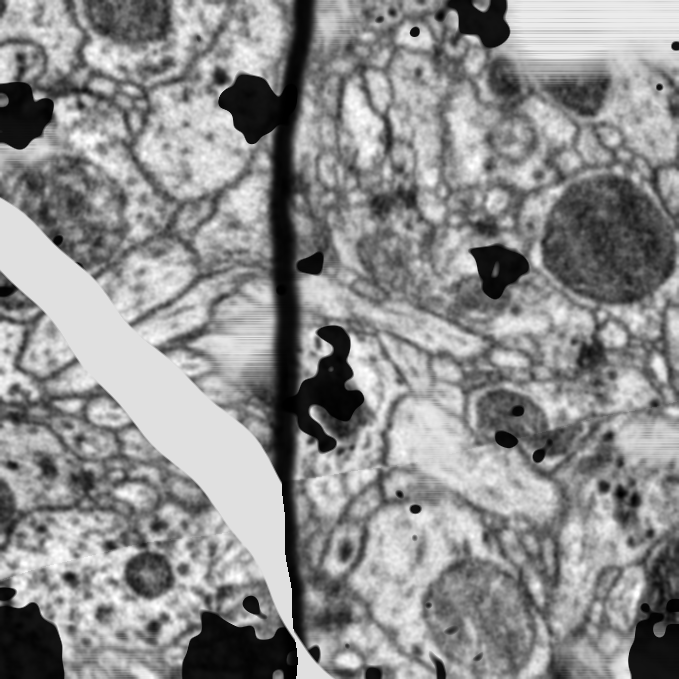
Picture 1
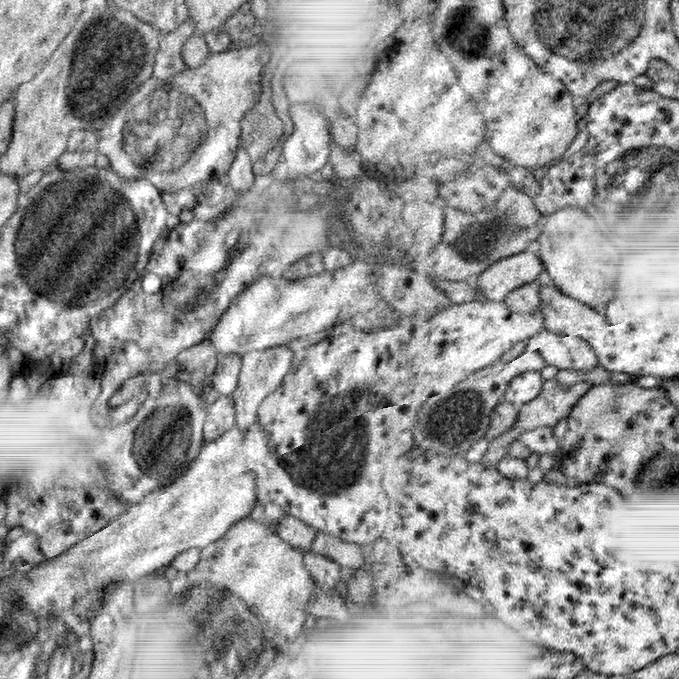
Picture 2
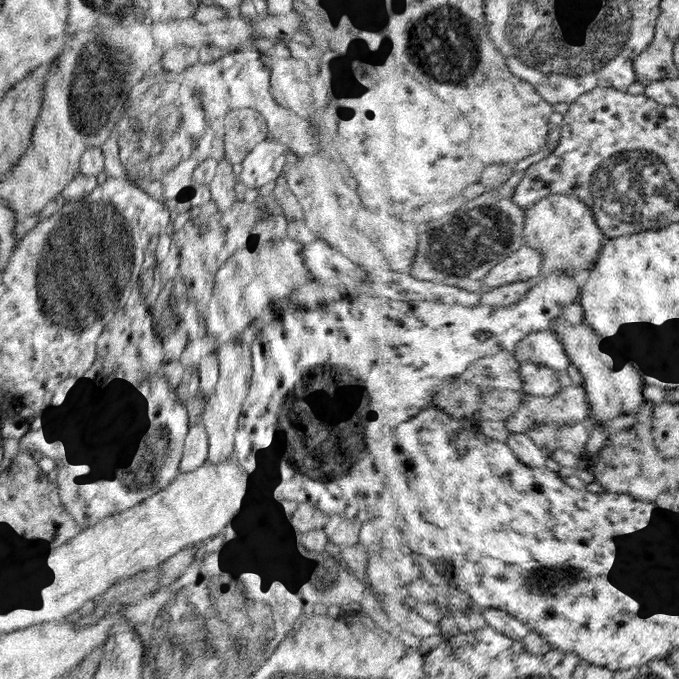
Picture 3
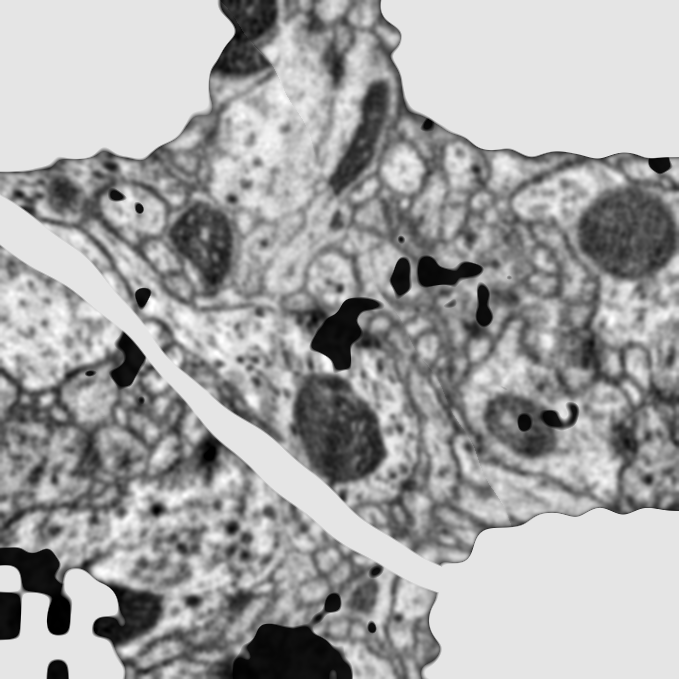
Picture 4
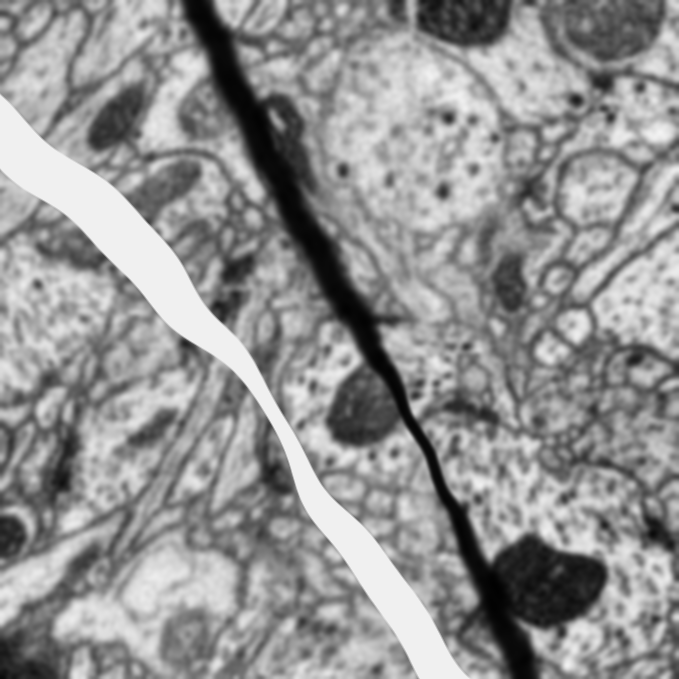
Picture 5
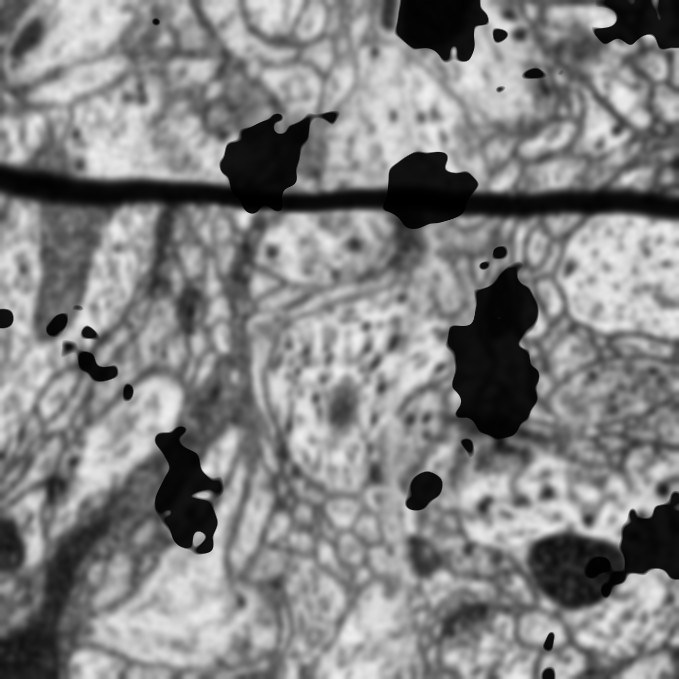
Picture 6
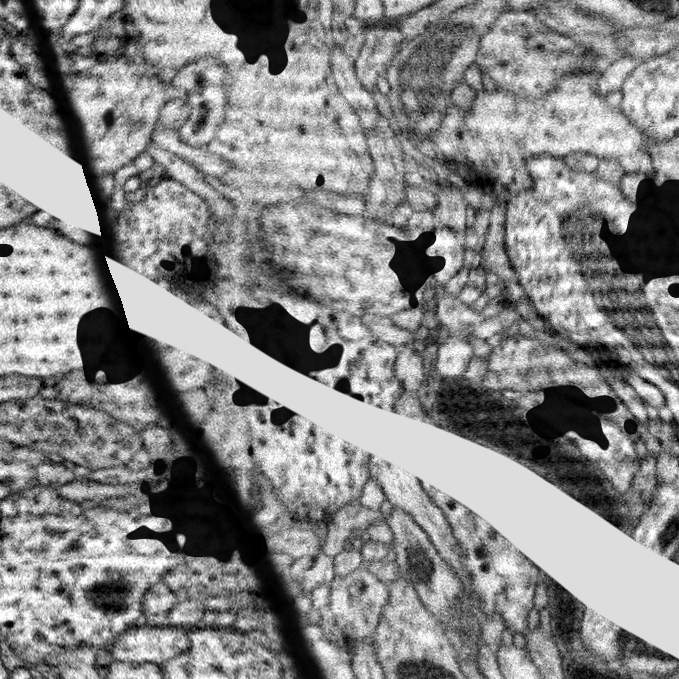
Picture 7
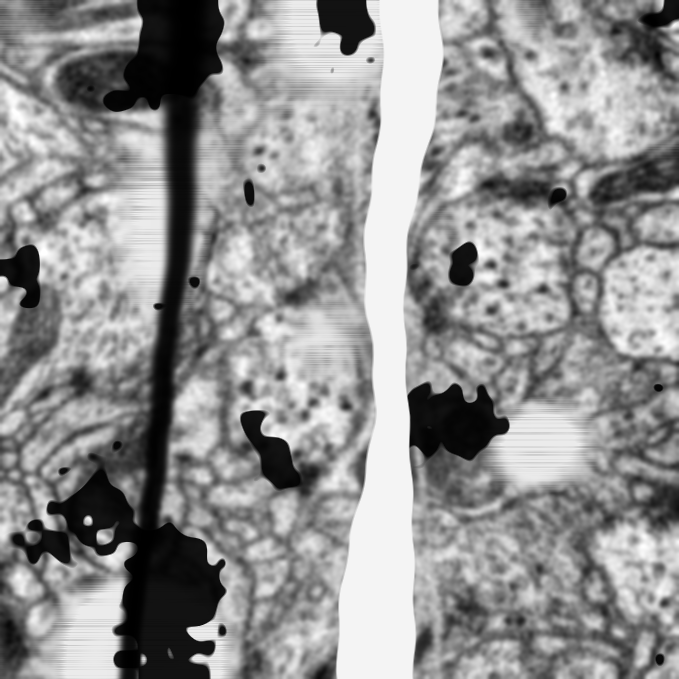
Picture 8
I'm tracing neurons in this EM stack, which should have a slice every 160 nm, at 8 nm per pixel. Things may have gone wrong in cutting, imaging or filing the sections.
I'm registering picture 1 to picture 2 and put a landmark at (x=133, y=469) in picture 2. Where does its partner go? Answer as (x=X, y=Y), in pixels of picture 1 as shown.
(x=582, y=444)

